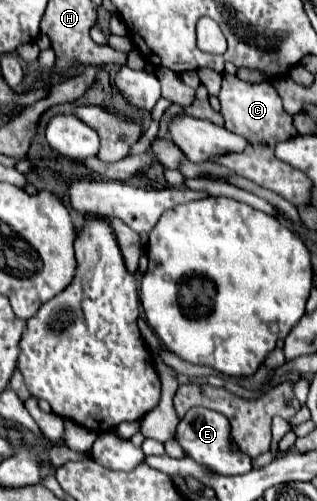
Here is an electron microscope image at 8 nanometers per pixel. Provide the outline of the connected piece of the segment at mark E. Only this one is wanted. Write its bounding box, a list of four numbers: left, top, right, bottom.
[176,406,252,476]

